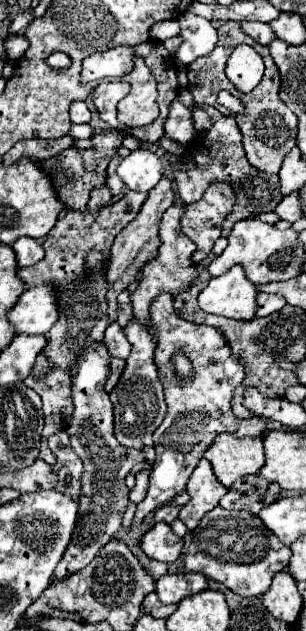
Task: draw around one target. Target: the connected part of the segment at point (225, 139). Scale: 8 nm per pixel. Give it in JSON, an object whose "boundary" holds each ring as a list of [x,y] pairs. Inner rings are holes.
{"boundary":[[[202,106],[202,108],[212,118],[210,130],[206,134],[198,132],[194,136],[194,140],[192,140],[192,146],[188,144],[180,158],[176,158],[170,152],[166,152],[166,158],[168,158],[170,166],[172,166],[176,190],[178,190],[178,196],[180,196],[180,200],[184,204],[196,202],[204,194],[204,188],[212,180],[224,180],[224,182],[230,182],[234,186],[236,204],[234,204],[230,216],[222,224],[222,236],[228,236],[232,226],[238,220],[252,218],[252,216],[262,214],[262,212],[272,212],[278,206],[278,202],[282,200],[280,184],[278,184],[276,174],[266,174],[266,172],[262,174],[254,166],[250,166],[250,162],[246,160],[244,148],[242,148],[242,134],[240,134],[240,130],[236,126],[234,116],[222,116],[214,106]]]}

